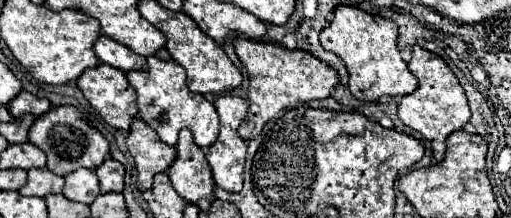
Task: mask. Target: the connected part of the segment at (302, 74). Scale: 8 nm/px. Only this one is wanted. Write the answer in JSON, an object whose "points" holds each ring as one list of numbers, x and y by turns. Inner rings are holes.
{"points":[[244,36,234,38,234,50,250,76,250,92,248,92,250,108,238,128,244,140,250,140,256,134,260,134,262,126,272,116,278,116,282,110,294,108,296,104,304,104,308,100,328,98,334,86,338,84,338,72,304,50,288,50,282,44,260,42,260,40,254,42]]}

